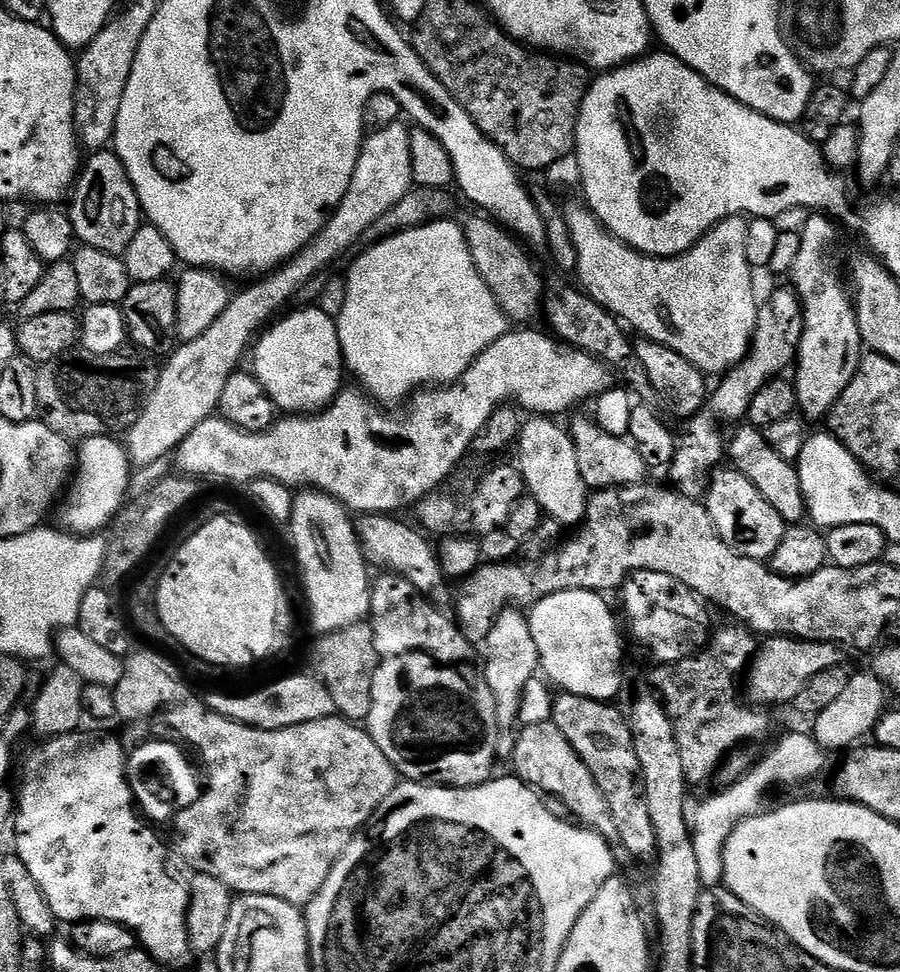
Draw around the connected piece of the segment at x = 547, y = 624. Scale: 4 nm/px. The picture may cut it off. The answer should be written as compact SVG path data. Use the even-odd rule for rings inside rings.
M590 590L555 592L531 605L527 617L530 634L534 634L534 646L538 646L539 671L560 692L612 702L624 684L624 676L620 673L620 663L624 660L624 644L620 641L620 628L616 625L616 616L604 600L607 599L601 593Z

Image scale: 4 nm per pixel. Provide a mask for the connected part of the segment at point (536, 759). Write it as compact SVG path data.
M547 722L521 727L519 731L520 737L515 737L510 757L510 763L516 767L515 775L545 797L557 796L577 816L573 817L583 827L592 829L609 842L615 841L616 831L614 818L610 818L610 806L606 806L606 798L602 798L602 790L598 790L598 782L594 782L594 774L586 770L586 762L582 762L574 746L562 738L562 730Z

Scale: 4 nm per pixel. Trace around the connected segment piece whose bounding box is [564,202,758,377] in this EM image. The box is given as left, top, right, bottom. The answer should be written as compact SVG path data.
M583 203L567 205L564 213L566 222L570 226L570 234L574 238L574 250L578 250L578 262L576 263L575 275L580 276L578 284L583 291L608 309L613 316L619 318L629 329L637 328L643 339L652 341L653 344L662 344L665 348L674 350L678 354L682 354L682 358L686 358L686 362L690 362L694 366L698 366L698 370L707 374L709 377L719 377L721 374L735 368L744 355L748 353L748 345L752 342L752 335L756 329L756 310L758 307L758 296L756 300L756 292L752 289L752 276L754 270L746 262L746 230L748 229L748 220L743 215L737 214L720 220L708 231L701 240L690 250L686 250L680 256L648 256L645 252L634 250L631 244L623 244L617 236L612 235L607 228L602 226L602 222L596 215L589 210Z

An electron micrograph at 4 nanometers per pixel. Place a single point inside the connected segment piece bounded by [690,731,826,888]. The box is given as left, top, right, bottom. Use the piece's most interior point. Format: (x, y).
(797, 757)

